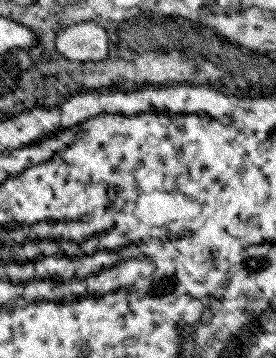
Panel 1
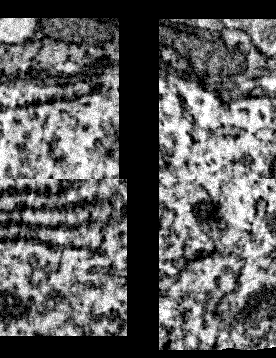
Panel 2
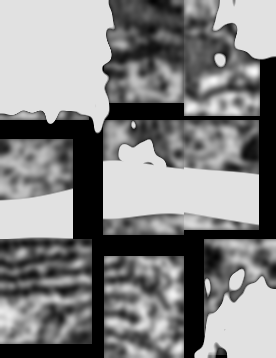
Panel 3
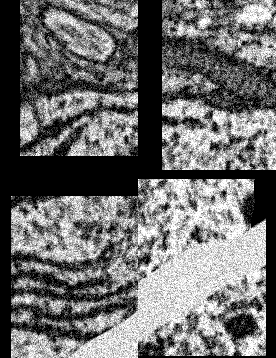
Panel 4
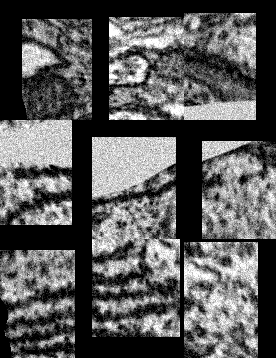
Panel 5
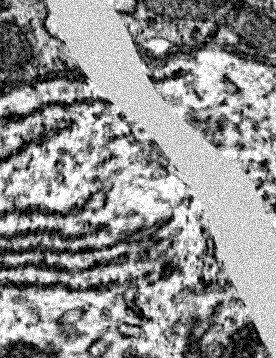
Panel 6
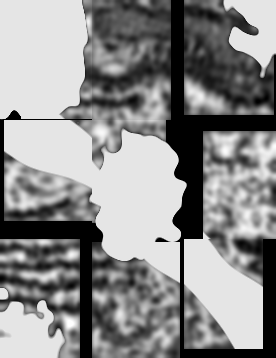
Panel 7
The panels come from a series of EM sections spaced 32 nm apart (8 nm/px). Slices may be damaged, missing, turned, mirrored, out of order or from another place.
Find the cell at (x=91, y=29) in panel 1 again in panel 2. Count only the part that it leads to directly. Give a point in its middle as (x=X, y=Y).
(x=16, y=27)

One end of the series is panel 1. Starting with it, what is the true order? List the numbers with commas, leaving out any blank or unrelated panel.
1, 4, 5, 6, 7, 2, 3

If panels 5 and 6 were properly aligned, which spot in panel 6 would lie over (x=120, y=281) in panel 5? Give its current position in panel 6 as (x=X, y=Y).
(x=79, y=237)

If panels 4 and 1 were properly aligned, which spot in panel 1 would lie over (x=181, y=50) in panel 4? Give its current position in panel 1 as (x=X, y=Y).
(x=172, y=31)

